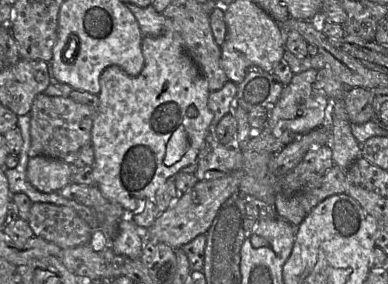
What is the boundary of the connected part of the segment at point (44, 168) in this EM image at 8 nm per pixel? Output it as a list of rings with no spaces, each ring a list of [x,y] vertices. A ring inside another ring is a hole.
[[[35,156],[29,159],[27,179],[38,191],[43,193],[59,192],[72,183],[74,166],[63,160]]]

